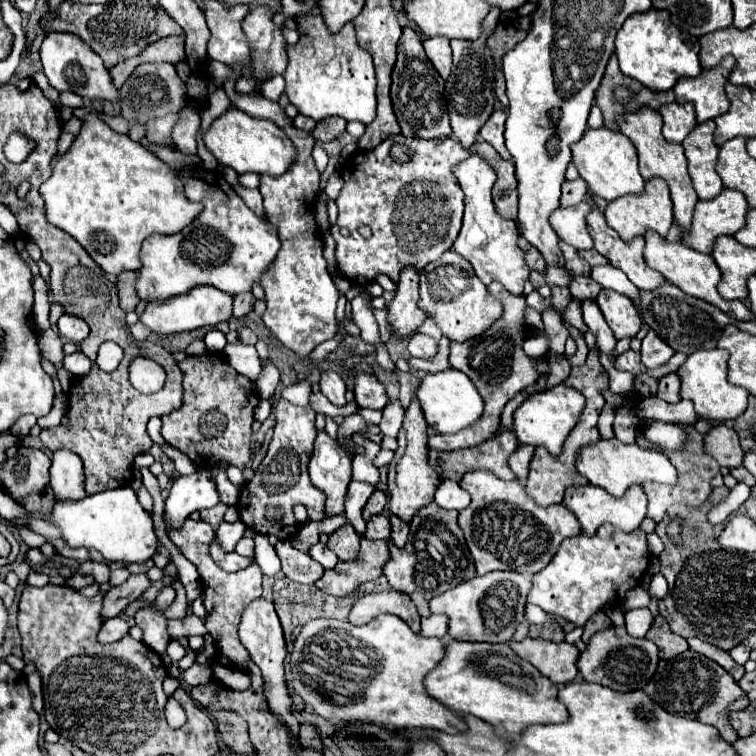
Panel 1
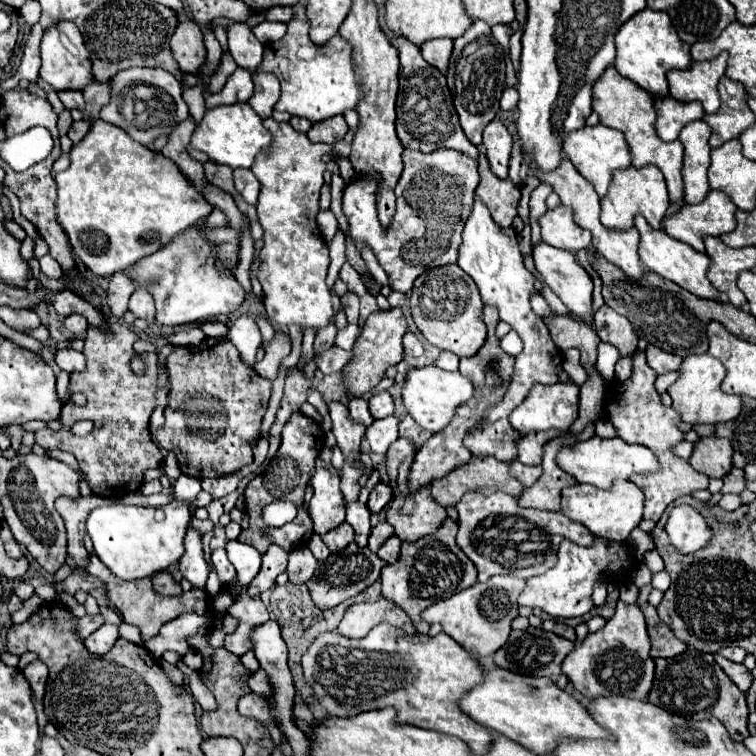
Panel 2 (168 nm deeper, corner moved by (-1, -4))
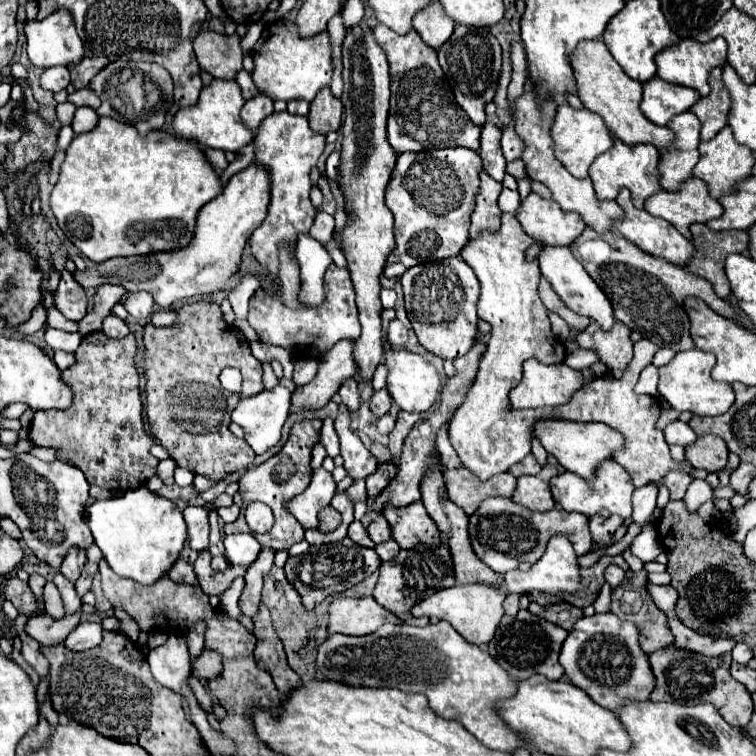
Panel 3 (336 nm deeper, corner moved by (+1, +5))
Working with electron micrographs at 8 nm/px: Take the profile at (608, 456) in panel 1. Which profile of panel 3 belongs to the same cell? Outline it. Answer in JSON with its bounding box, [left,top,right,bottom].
[533,420,625,480]

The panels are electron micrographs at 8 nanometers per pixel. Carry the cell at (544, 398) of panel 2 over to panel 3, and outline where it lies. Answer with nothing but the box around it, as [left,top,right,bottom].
[509,360,583,410]

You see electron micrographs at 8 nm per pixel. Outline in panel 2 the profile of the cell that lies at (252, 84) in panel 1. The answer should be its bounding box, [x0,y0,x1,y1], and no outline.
[205,69,253,107]

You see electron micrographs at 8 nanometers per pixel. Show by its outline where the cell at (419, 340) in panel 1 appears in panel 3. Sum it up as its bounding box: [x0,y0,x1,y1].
[387,318,409,348]

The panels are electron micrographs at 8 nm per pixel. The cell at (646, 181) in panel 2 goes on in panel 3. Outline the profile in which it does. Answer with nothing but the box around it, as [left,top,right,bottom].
[589,138,661,208]

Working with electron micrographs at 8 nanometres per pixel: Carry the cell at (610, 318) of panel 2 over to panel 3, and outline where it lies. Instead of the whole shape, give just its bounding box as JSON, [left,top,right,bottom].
[577,322,633,378]

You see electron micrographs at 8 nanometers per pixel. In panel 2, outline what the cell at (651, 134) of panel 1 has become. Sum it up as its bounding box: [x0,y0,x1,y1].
[593,67,683,203]

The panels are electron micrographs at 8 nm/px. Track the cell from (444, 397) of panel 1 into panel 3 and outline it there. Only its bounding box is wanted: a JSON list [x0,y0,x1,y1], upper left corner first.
[383,350,441,412]

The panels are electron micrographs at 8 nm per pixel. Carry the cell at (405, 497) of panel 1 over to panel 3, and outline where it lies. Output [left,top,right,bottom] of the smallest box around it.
[383,502,441,548]

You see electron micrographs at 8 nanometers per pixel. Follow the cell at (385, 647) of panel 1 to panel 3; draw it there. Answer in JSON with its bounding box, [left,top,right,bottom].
[315,622,523,752]

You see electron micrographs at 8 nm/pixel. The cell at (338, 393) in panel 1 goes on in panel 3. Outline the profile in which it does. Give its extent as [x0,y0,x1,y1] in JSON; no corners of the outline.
[335,404,377,478]

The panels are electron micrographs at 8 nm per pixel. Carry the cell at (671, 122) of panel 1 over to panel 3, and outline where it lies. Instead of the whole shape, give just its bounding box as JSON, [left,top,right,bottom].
[641,78,699,126]

